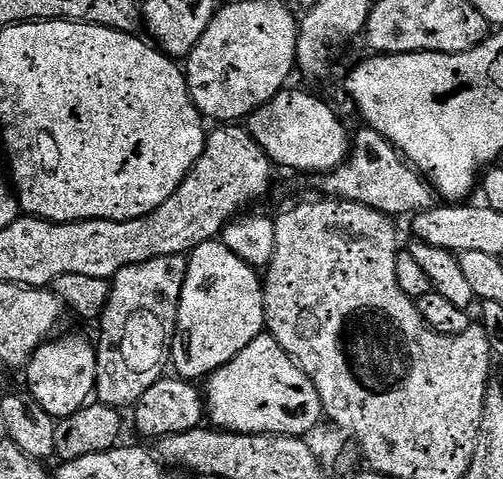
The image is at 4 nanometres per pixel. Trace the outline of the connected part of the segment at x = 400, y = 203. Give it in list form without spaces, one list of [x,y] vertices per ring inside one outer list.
[[[361,128],[358,134],[352,135],[345,162],[321,174],[319,181],[322,195],[358,202],[367,208],[375,208],[380,214],[412,216],[422,210],[431,210],[435,205],[435,191],[429,185],[429,179],[416,166],[410,166],[405,156],[383,135],[368,128]]]

